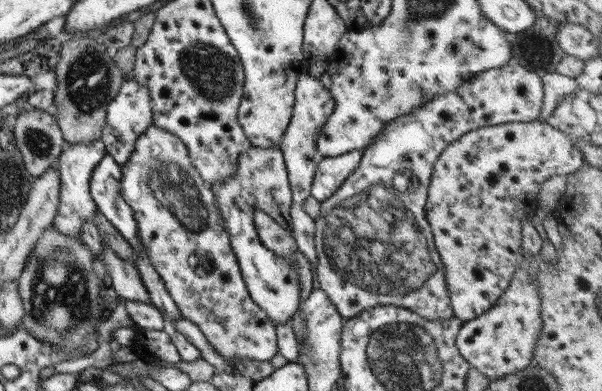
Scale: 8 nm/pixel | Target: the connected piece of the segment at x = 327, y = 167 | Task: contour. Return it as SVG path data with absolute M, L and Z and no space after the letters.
M354 150L337 157L324 157L317 165L310 195L320 202L329 199L359 167L362 155L361 150Z

